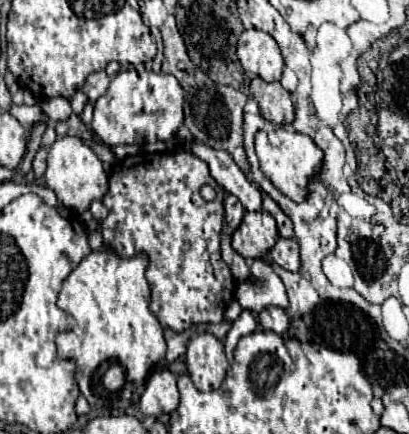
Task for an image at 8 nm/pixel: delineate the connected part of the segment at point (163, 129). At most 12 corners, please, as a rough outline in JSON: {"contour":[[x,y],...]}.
{"contour":[[120,71],[94,103],[106,145],[168,141],[184,121],[174,75]]}

